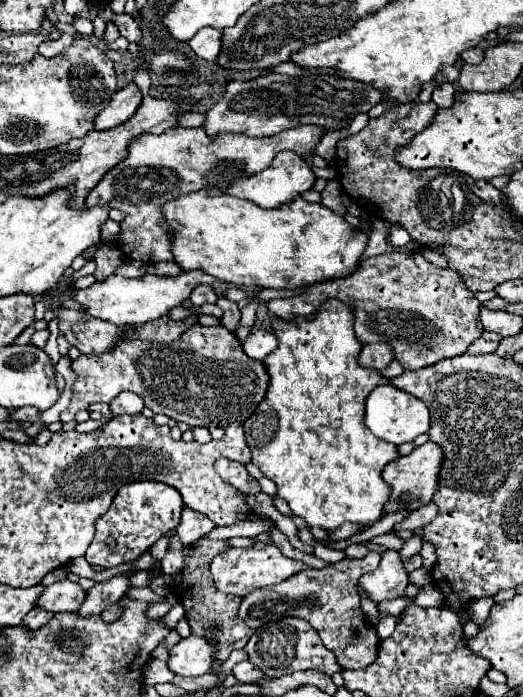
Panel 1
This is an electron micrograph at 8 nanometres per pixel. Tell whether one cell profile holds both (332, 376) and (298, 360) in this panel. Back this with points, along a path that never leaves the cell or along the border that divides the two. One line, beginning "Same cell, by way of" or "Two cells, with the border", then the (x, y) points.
Same cell, by way of (323, 359)

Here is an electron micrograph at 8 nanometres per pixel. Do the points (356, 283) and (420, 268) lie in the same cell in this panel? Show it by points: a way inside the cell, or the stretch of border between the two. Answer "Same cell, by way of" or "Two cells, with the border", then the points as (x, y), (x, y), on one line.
Same cell, by way of (388, 284), (419, 283)

